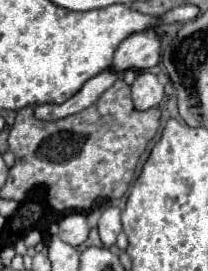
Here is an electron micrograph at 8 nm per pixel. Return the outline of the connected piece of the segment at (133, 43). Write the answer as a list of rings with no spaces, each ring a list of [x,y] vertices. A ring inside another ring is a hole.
[[[135,33],[117,47],[109,69],[119,75],[123,75],[129,69],[145,71],[159,63],[159,55],[161,55],[161,45],[157,33],[149,33],[149,35]]]

